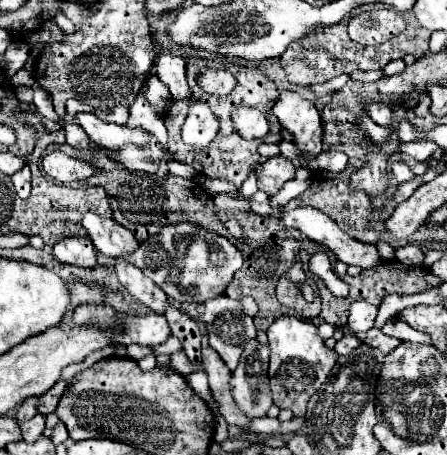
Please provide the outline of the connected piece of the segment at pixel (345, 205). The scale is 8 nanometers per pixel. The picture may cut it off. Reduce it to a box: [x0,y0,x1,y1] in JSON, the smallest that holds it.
[286,158,378,244]

